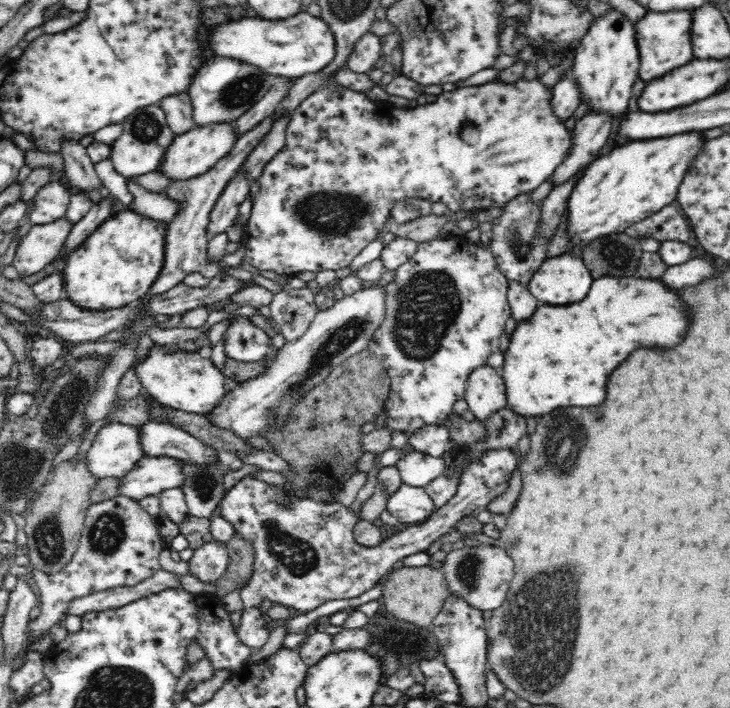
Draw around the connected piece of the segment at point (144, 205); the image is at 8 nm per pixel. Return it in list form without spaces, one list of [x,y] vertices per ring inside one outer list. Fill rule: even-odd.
[[[126,178],[126,183],[128,183],[128,190],[132,195],[132,200],[128,204],[129,210],[142,218],[161,222],[167,229],[183,210],[182,203],[178,199],[168,196],[165,190],[149,191],[133,182],[133,178]]]

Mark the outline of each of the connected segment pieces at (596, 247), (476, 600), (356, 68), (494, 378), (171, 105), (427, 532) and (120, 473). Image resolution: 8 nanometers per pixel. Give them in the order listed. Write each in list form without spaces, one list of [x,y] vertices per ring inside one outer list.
[[[626,234],[602,236],[582,248],[581,258],[594,279],[604,276],[637,277],[640,258],[645,254],[639,240]]]
[[[485,543],[470,548],[462,548],[459,544],[451,548],[441,569],[447,582],[449,596],[459,598],[480,611],[494,610],[504,602],[510,581],[515,575],[512,558],[498,545]]]
[[[369,33],[356,42],[354,51],[347,61],[348,71],[355,74],[370,73],[383,53],[381,38]]]
[[[488,365],[476,368],[468,378],[465,400],[476,421],[488,422],[498,410],[506,408],[508,404],[502,372]]]
[[[187,92],[165,96],[158,103],[169,127],[176,135],[193,128],[192,105]]]
[[[511,448],[486,449],[479,457],[472,459],[463,470],[460,485],[456,496],[443,508],[436,510],[424,523],[412,525],[403,532],[383,541],[379,546],[367,548],[356,542],[354,530],[360,522],[360,517],[351,507],[335,503],[314,502],[309,498],[289,496],[284,489],[270,486],[266,482],[254,477],[250,473],[236,482],[235,486],[227,492],[220,506],[219,516],[234,527],[235,536],[250,544],[254,553],[253,573],[245,588],[240,592],[240,606],[242,606],[242,620],[238,626],[240,640],[250,649],[251,654],[260,652],[266,644],[271,630],[270,621],[262,613],[260,607],[264,600],[270,600],[274,605],[281,604],[286,608],[294,608],[301,614],[312,612],[328,600],[352,600],[370,590],[372,586],[391,572],[392,567],[399,560],[412,554],[428,549],[444,534],[454,530],[454,526],[464,516],[474,515],[484,509],[495,498],[504,495],[509,487],[509,480],[516,466],[519,466],[520,456]]]
[[[110,421],[96,432],[85,463],[96,481],[102,478],[122,478],[143,456],[139,445],[140,426]]]

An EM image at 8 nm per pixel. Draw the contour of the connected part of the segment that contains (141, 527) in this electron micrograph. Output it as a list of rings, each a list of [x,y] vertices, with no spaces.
[[[116,496],[112,500],[88,507],[83,532],[78,542],[79,546],[71,564],[68,564],[62,572],[50,574],[50,576],[31,570],[29,580],[41,600],[41,611],[38,619],[29,625],[26,634],[32,633],[36,636],[36,640],[40,639],[40,635],[44,635],[44,632],[62,620],[65,616],[67,602],[75,598],[90,596],[94,592],[104,592],[104,590],[112,588],[136,586],[136,584],[144,583],[148,578],[152,578],[158,570],[161,570],[159,564],[161,552],[168,548],[168,544],[159,534],[160,521],[148,515],[145,508],[142,508],[139,503],[122,496]]]

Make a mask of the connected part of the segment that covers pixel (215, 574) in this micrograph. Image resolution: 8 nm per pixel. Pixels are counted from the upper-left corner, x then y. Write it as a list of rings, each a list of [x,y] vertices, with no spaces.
[[[204,543],[188,560],[188,574],[204,584],[215,584],[228,566],[226,544]]]

